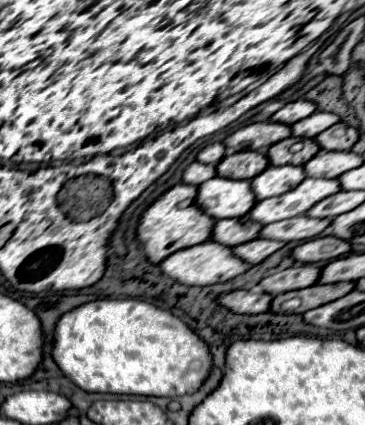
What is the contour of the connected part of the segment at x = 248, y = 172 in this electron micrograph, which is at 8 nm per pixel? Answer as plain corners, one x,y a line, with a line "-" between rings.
242,150
236,154
228,154
220,160
216,166
218,176
234,178
234,180
250,180
256,174
260,174
268,166
268,158
264,160
264,154
254,150

